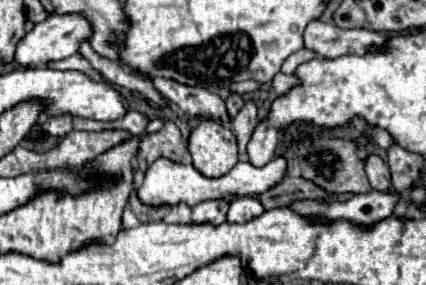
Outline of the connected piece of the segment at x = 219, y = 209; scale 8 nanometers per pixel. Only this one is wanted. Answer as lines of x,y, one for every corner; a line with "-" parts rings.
206,200
192,208
192,224
224,224
226,222
228,202
224,200

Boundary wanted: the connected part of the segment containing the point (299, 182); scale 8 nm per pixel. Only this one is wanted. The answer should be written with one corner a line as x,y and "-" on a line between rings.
284,176
282,182
278,182
276,186
272,186
270,190
266,190
264,194
258,194
256,200
260,200
260,204
266,210
272,208
282,208
292,200
300,200
300,198
318,198
318,196
326,196
318,186
314,186
312,182
304,180
304,178
292,178
292,176

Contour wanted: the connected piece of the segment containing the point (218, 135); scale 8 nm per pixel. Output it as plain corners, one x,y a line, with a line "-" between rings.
202,120
192,130
188,150
194,168
208,178
224,176
238,162
236,136
228,126
224,130
224,126
214,120

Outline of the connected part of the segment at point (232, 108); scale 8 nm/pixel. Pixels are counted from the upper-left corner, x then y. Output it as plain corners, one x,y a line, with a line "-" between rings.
232,92
232,94
226,98
226,108
228,108
230,118
234,118
242,106
244,106
244,100
242,100
240,94
234,94
234,92

